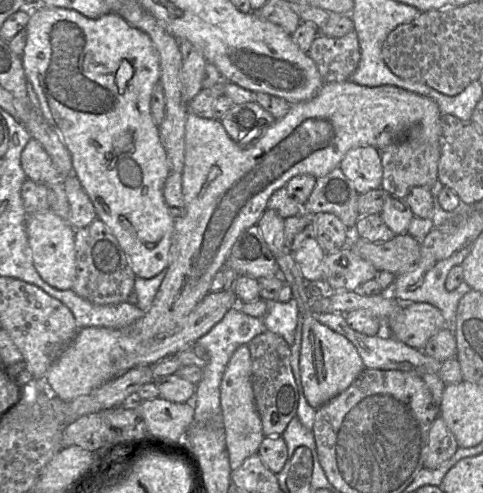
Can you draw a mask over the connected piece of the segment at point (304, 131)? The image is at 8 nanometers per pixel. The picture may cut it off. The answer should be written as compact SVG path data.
M350 80L342 82L328 82L323 84L319 92L313 98L299 103L291 104L289 112L284 117L275 120L274 124L267 128L254 144L247 147L241 147L230 138L220 120L214 118L201 118L195 115L193 112L189 111L187 107L187 118L185 124L185 161L183 170L181 172L182 193L185 203L185 212L181 218L177 218L175 221L174 233L169 252L169 265L166 269L166 275L156 293L152 305L143 317L124 328L113 329L106 327L86 327L79 329L74 339L49 368L45 376L48 383L48 389L51 391L52 394L56 395L64 401L71 401L79 396L87 395L104 383L128 371L126 370L126 357L138 355L139 353L145 353L145 351L148 351L152 346L158 345L163 339L173 335L177 331L177 328L183 324L183 321L195 309L195 307L205 298L205 296L207 296L207 294L210 293L212 280L215 274L224 268L224 264L238 237L247 228L258 224L261 216L267 209L267 203L271 195L279 188L285 187L287 182L291 178L298 175L311 175L316 179L323 177L335 168L339 167L340 162L349 150L361 146L372 146L378 150L381 150L389 144L403 138L407 134L408 130L415 124L421 125L426 136L426 141L429 144L439 145L439 143L442 142L440 117L441 112L439 106L434 100L399 87L389 85L369 87L356 84Z

